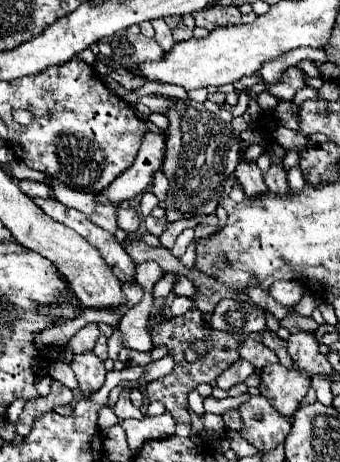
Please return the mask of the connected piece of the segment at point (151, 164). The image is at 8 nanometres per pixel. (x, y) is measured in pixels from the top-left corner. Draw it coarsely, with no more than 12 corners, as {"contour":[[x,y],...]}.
{"contour":[[148,132],[132,168],[98,194],[122,204],[144,194],[166,154],[166,132]]}

